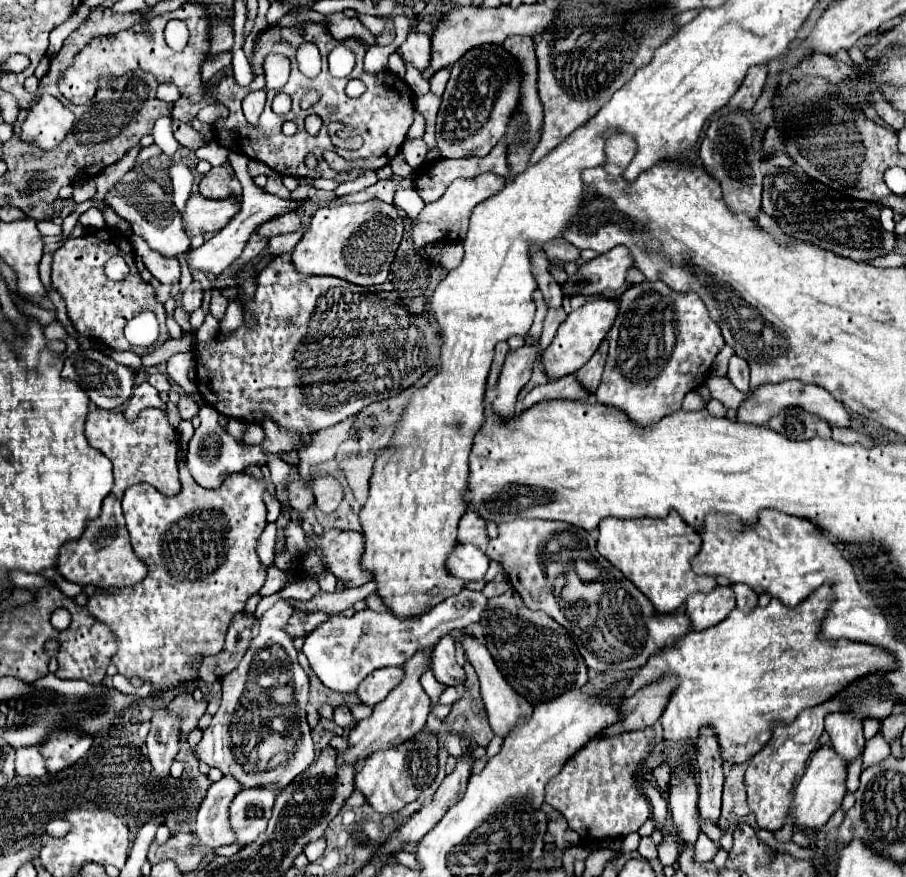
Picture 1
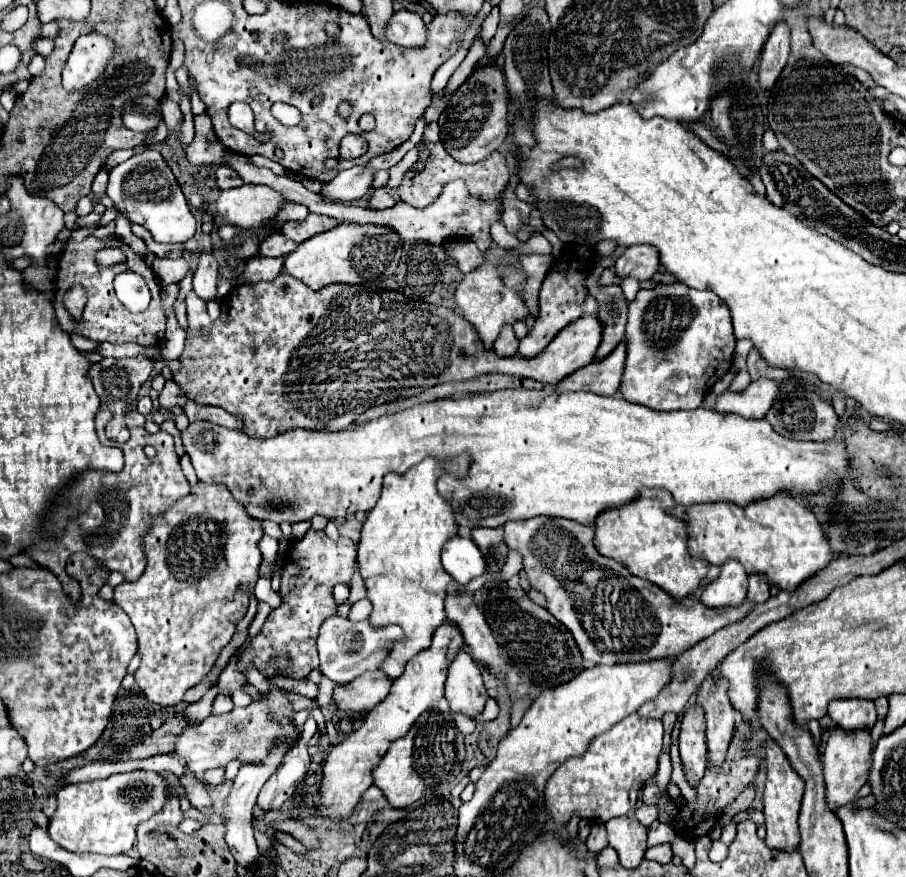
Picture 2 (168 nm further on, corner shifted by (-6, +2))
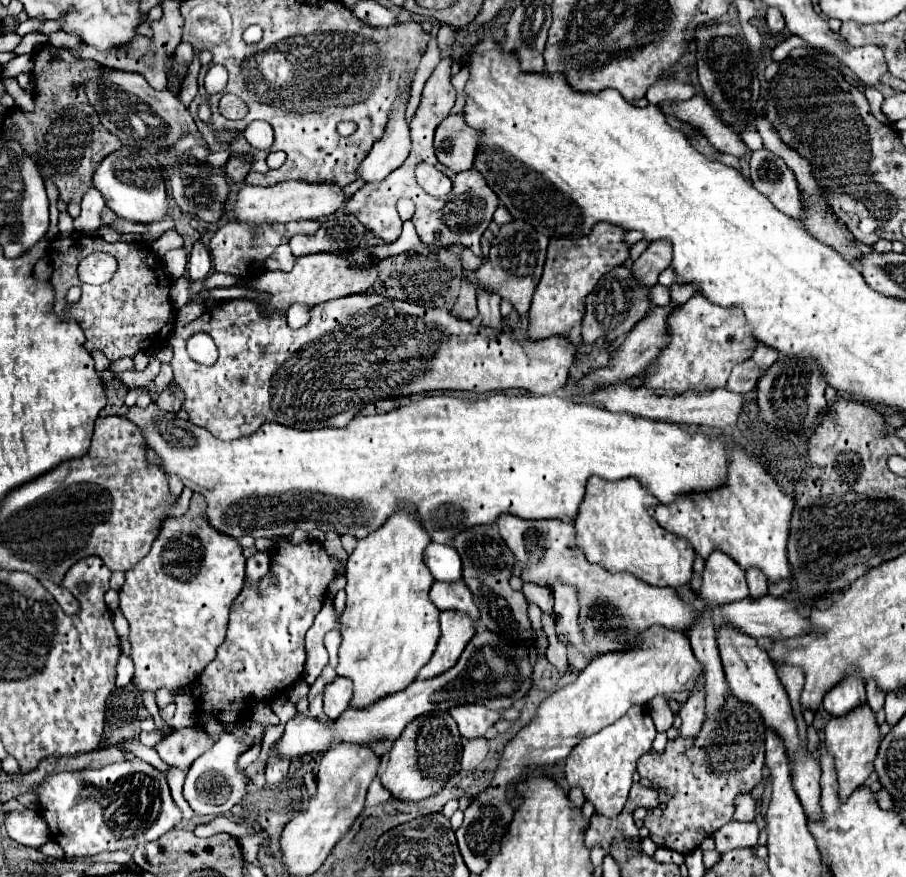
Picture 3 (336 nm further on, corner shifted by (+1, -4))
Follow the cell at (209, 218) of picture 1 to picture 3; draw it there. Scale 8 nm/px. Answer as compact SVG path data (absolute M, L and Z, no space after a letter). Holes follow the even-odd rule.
M282 181L270 187L254 187L246 185L236 201L236 213L240 223L264 223L264 221L280 221L288 223L294 219L320 219L336 213L348 195L342 193L342 187L336 183L306 183L306 181Z

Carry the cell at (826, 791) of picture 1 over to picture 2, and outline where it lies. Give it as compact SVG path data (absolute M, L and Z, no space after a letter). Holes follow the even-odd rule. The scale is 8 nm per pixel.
M833 729L823 751L823 777L825 777L825 797L831 811L837 807L849 805L857 791L867 783L869 775L869 759L871 759L871 737L869 731L857 731L857 733L845 733L843 729Z

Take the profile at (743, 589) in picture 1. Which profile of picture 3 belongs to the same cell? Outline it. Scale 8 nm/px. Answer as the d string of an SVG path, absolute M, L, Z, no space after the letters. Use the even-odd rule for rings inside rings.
M748 567L748 569L746 569L746 579L748 579L750 595L752 595L754 599L766 595L766 591L768 591L768 579L766 579L766 575L764 575L758 567Z

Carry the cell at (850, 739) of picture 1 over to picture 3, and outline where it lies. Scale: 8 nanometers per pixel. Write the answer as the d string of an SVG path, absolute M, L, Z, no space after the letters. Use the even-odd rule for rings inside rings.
M842 679L842 683L834 687L834 691L828 691L824 699L824 709L834 717L842 717L860 703L862 705L866 703L866 691L862 679Z

